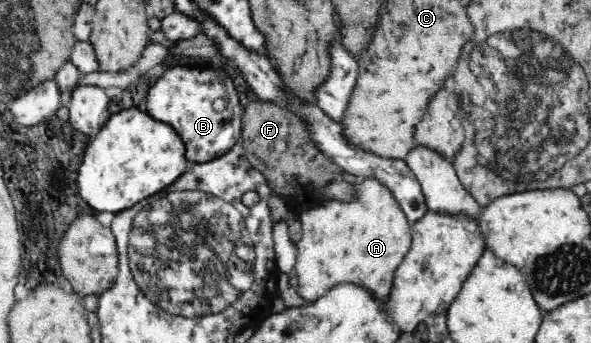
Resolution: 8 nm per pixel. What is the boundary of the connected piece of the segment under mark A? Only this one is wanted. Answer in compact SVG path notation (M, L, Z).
M376 176L358 177L353 191L355 192L349 200L325 200L298 214L302 223L302 236L297 241L298 253L294 266L299 277L296 289L308 302L318 299L327 289L340 282L364 285L366 289L372 289L370 292L374 296L378 295L376 298L382 303L390 300L395 269L411 246L411 223L390 188Z

